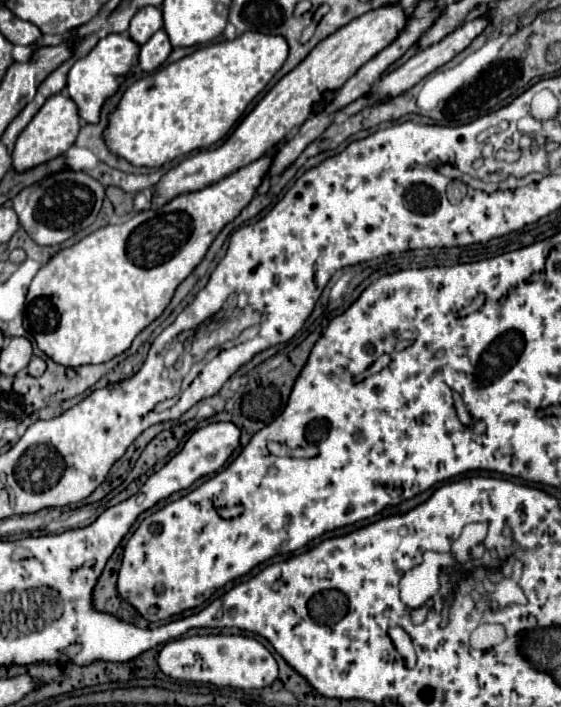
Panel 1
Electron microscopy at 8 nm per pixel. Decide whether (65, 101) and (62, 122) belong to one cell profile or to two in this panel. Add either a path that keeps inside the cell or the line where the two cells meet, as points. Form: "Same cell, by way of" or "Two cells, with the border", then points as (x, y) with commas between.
Same cell, by way of (67, 114)

